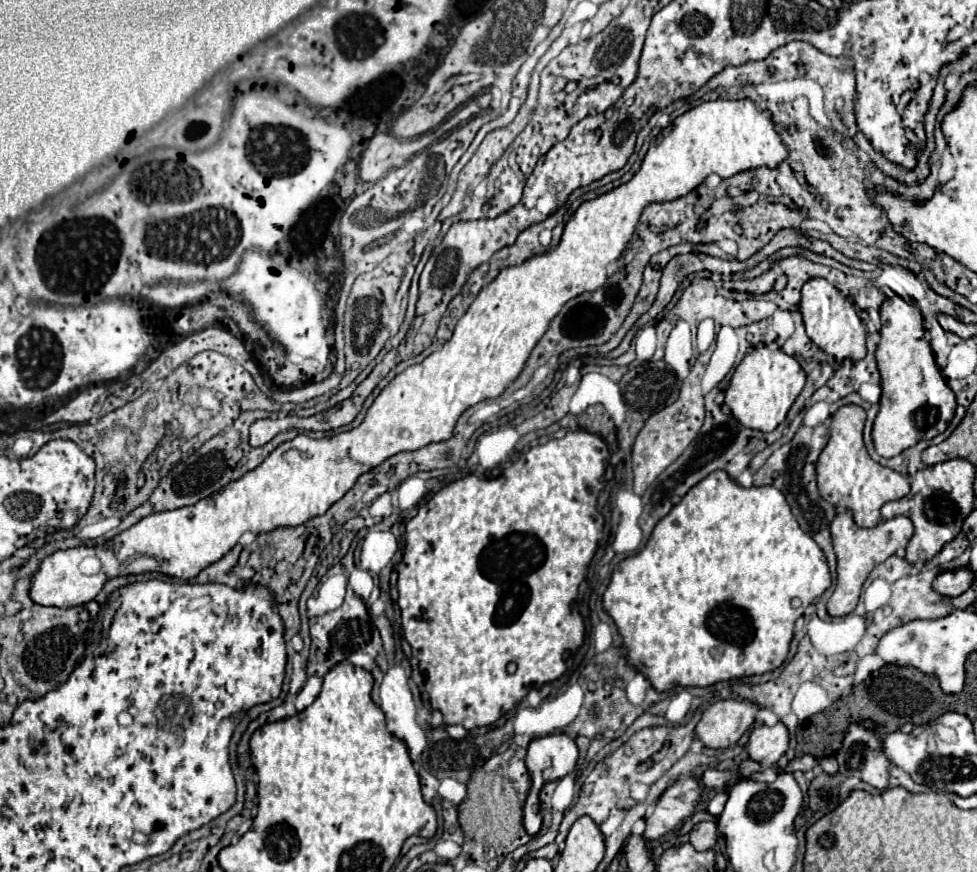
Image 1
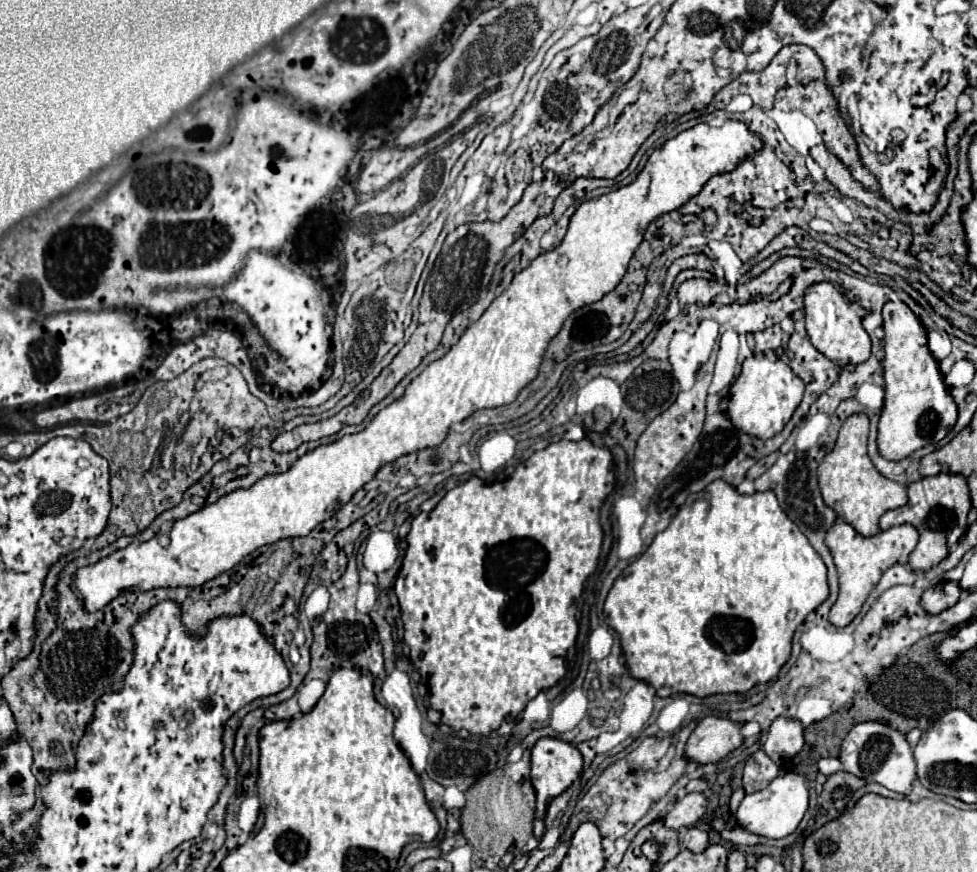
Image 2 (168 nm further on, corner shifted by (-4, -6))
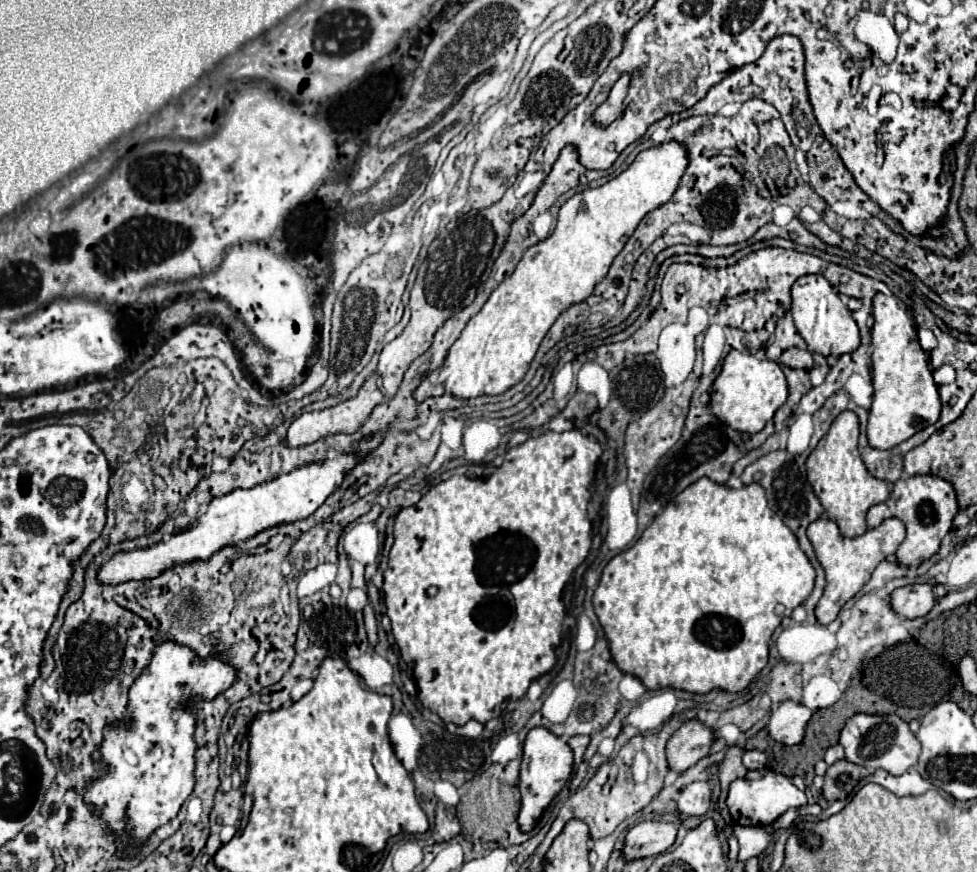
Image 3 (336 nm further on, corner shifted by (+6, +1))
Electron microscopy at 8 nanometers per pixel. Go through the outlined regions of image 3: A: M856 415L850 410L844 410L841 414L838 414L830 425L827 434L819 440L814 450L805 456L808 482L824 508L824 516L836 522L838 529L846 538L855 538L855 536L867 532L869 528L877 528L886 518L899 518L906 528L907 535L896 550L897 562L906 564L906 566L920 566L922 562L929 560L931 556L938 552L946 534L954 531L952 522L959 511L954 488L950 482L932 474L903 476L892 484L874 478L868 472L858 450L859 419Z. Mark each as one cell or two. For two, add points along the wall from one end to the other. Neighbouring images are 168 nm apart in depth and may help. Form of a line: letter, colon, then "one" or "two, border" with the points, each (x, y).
A: two, border (892, 484), (889, 496), (884, 501), (874, 504), (865, 514), (865, 522), (869, 527)

